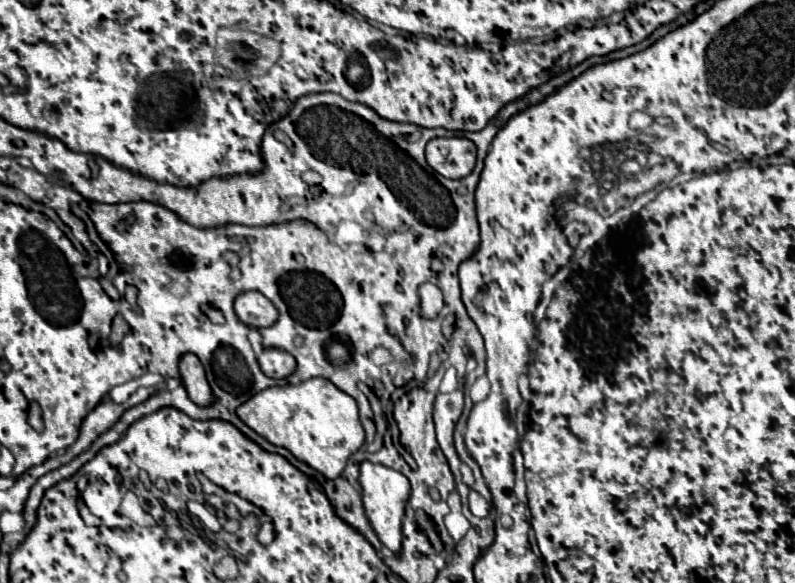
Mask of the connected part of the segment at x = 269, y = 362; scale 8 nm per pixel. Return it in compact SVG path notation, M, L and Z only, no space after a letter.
M266 348L258 356L258 364L270 378L288 378L296 370L296 360L288 352L278 348Z

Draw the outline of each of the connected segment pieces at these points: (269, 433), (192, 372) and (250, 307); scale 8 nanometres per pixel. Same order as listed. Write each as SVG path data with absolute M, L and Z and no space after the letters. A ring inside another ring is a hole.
M310 378L300 384L262 390L238 406L236 414L268 442L288 448L298 460L310 464L330 480L342 474L350 454L364 444L356 400L326 378Z
M184 354L180 360L180 374L182 382L188 390L188 396L198 404L198 406L210 406L214 402L214 394L210 390L210 384L204 374L202 362L194 354Z
M242 292L234 300L234 310L238 318L248 326L272 326L278 320L276 306L260 292Z

